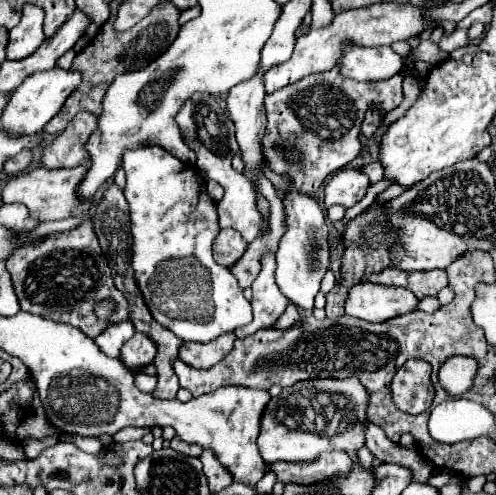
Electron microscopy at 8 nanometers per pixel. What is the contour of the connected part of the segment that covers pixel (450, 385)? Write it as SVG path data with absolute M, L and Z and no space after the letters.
M454 356L446 360L440 368L440 384L448 390L448 394L460 396L472 386L472 378L476 374L476 360L474 358L464 358L464 356Z

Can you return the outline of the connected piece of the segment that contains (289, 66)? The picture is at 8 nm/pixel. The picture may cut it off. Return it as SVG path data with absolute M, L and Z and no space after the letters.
M386 2L386 4L372 4L356 10L348 10L342 14L336 14L332 22L324 28L310 28L306 34L298 36L294 54L288 62L276 66L276 70L268 72L264 82L266 82L266 92L280 90L282 86L288 86L308 74L316 72L326 72L330 70L340 54L344 52L346 44L356 44L356 46L390 46L396 40L408 40L410 36L418 36L424 30L436 26L434 20L426 20L422 10L410 4L396 4L396 2Z

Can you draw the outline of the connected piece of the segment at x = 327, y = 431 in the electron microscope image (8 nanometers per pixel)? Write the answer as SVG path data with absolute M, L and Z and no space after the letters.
M326 378L326 380L304 380L288 386L280 392L278 398L272 398L262 414L262 428L258 436L258 448L266 464L286 460L286 462L312 462L322 452L344 450L352 458L364 446L364 424L366 424L366 406L368 392L358 382L358 378Z

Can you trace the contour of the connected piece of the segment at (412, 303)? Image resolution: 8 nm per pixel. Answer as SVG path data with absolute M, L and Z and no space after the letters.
M360 282L348 290L348 298L346 298L344 308L346 308L348 316L354 316L354 318L360 318L366 322L386 322L388 318L396 318L400 314L408 314L408 312L416 310L416 304L418 304L418 300L414 298L414 294L410 290Z

